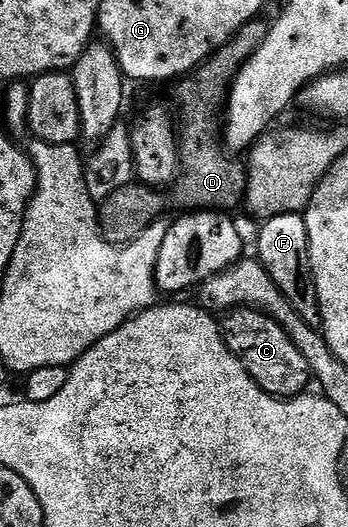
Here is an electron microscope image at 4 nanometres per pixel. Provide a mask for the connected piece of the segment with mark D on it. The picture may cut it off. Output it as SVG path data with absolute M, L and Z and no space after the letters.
M258 18L243 25L218 52L214 52L201 67L194 68L176 85L178 86L177 104L181 107L181 116L179 112L179 175L172 185L171 193L173 192L174 202L185 207L182 209L212 210L229 214L234 211L232 208L242 207L245 199L247 168L242 161L241 164L237 161L240 159L236 155L227 151L223 143L222 116L227 107L229 89L233 86L233 80L239 74L241 67L249 61L249 55L259 50L263 38L269 32L269 24L263 21L264 19Z

